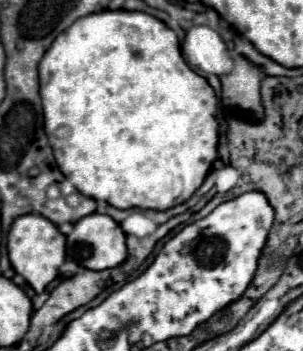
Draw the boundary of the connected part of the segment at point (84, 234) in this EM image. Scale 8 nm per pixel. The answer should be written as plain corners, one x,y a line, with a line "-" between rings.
94,212
94,214
88,214
74,224
72,234
66,238
66,254
72,262
76,262
78,266
84,266
88,270
116,268
126,260
126,254
128,254
126,234
114,218

